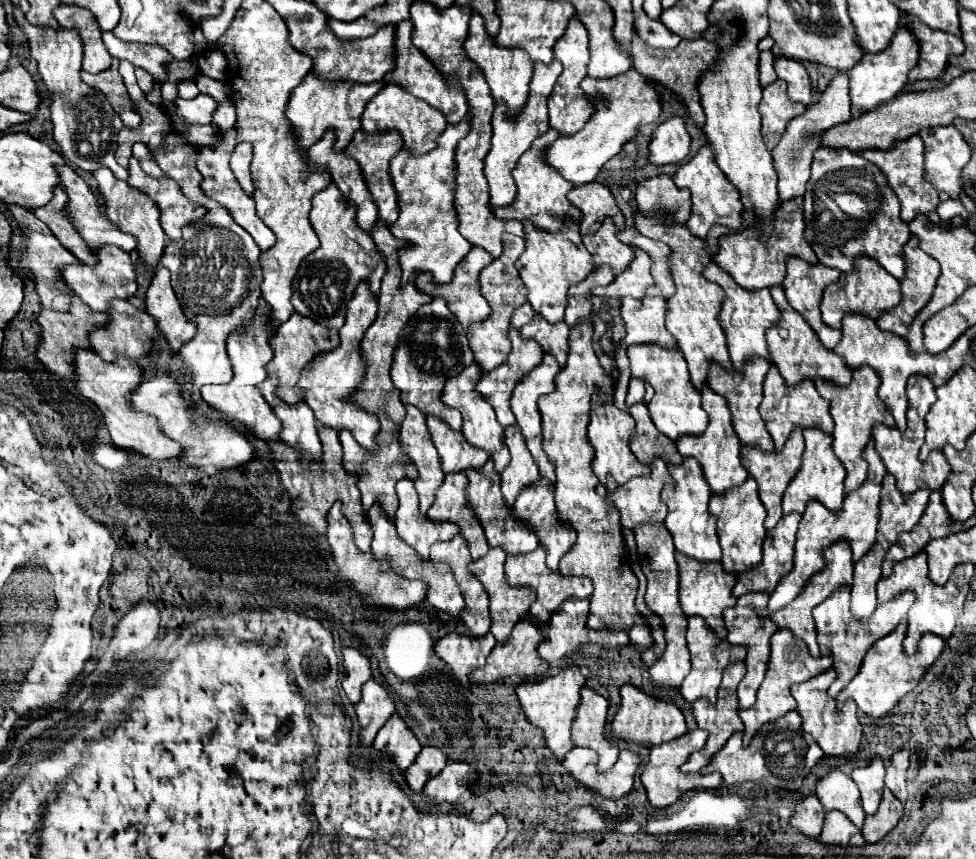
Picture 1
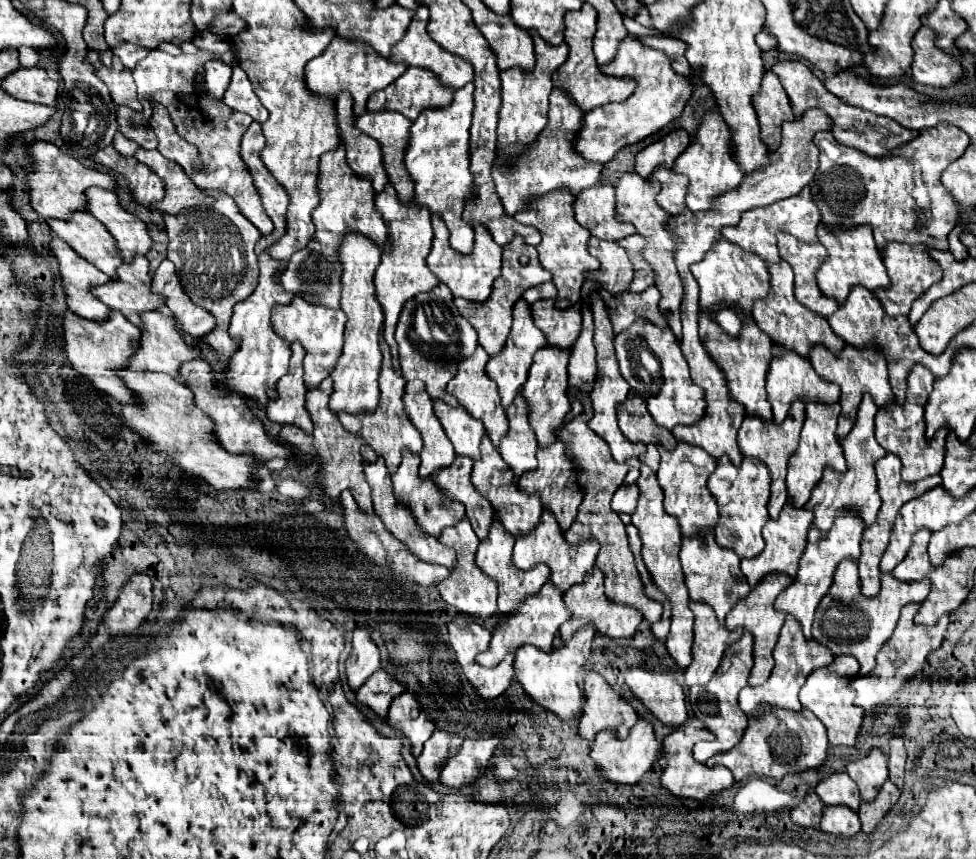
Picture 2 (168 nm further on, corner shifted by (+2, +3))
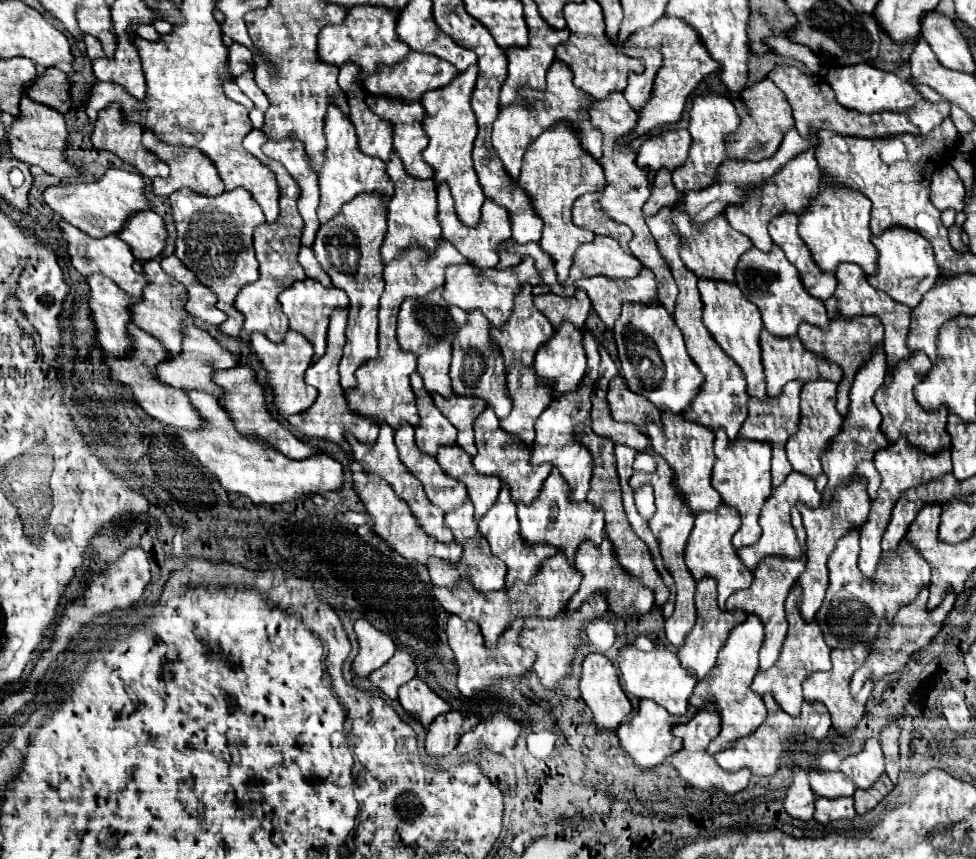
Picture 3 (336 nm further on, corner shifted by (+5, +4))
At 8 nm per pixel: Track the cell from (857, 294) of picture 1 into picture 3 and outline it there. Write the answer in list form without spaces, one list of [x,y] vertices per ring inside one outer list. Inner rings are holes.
[[[820,173],[820,189],[816,199],[812,199],[798,215],[798,233],[810,247],[814,261],[822,269],[836,269],[838,263],[850,261],[860,265],[868,275],[876,271],[876,249],[870,241],[870,199],[860,195],[860,191],[848,191],[848,187],[836,187],[836,183],[824,181]]]

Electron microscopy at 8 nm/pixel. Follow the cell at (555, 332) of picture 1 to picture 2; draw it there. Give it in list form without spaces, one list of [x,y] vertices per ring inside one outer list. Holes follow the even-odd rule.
[[[539,300],[531,306],[535,326],[545,334],[547,342],[557,348],[571,348],[581,328],[581,306],[557,310],[553,300]]]

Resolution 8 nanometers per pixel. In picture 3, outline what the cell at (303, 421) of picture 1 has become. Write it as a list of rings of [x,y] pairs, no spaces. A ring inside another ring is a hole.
[[[288,331],[286,337],[284,337],[284,343],[272,343],[264,335],[252,335],[250,343],[252,343],[254,351],[258,353],[264,369],[270,375],[268,377],[268,385],[272,387],[272,393],[274,393],[276,411],[280,415],[284,415],[284,417],[306,411],[316,401],[316,397],[318,397],[318,391],[314,387],[306,385],[306,381],[304,381],[304,371],[312,363],[312,345],[308,343],[308,339],[304,339],[296,331]]]

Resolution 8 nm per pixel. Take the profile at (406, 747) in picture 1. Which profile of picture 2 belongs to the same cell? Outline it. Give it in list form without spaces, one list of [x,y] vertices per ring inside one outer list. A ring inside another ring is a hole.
[[[409,690],[391,702],[391,708],[387,714],[387,724],[409,740],[411,754],[415,758],[421,754],[425,740],[429,740],[429,736],[435,730],[433,720],[421,710],[413,692],[409,692]]]

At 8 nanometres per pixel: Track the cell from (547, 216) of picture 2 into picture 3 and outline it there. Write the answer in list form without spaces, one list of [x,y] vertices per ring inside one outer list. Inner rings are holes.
[[[554,123],[550,131],[544,131],[544,135],[536,137],[534,143],[528,147],[518,185],[528,191],[534,209],[544,221],[540,245],[554,259],[558,281],[564,283],[568,279],[568,269],[572,265],[576,249],[582,243],[590,243],[594,239],[592,231],[580,229],[572,223],[572,203],[584,193],[602,191],[602,167],[596,159],[592,159],[592,155],[588,155],[588,151],[584,151],[584,147],[580,147],[580,137],[572,123]]]

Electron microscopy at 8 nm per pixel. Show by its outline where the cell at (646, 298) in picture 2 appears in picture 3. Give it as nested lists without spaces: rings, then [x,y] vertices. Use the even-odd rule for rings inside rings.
[[[646,267],[632,279],[604,279],[602,275],[574,281],[574,285],[588,293],[592,309],[608,329],[612,329],[614,321],[620,317],[620,305],[624,301],[652,303],[656,299],[656,279]]]

